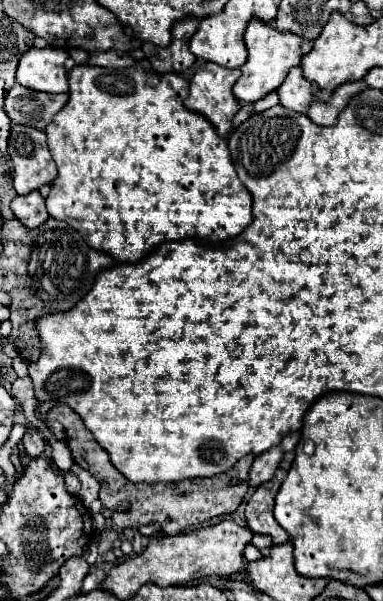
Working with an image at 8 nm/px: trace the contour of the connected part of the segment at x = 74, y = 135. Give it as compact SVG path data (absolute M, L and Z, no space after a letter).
M76 65L68 71L68 103L46 127L48 135L48 147L52 153L52 159L58 165L58 177L50 183L50 195L46 197L46 209L50 217L66 221L70 227L74 227L90 247L98 251L110 253L120 263L136 263L146 253L150 253L156 245L164 241L182 241L182 239L208 239L208 241L228 241L242 233L242 229L252 221L252 195L246 191L242 181L238 179L226 139L218 137L214 127L202 119L202 115L194 115L194 111L186 111L182 107L186 95L188 95L188 81L178 73L164 73L156 75L150 71L144 71L142 67L126 67L126 69L108 69L108 67L94 67L94 65Z

